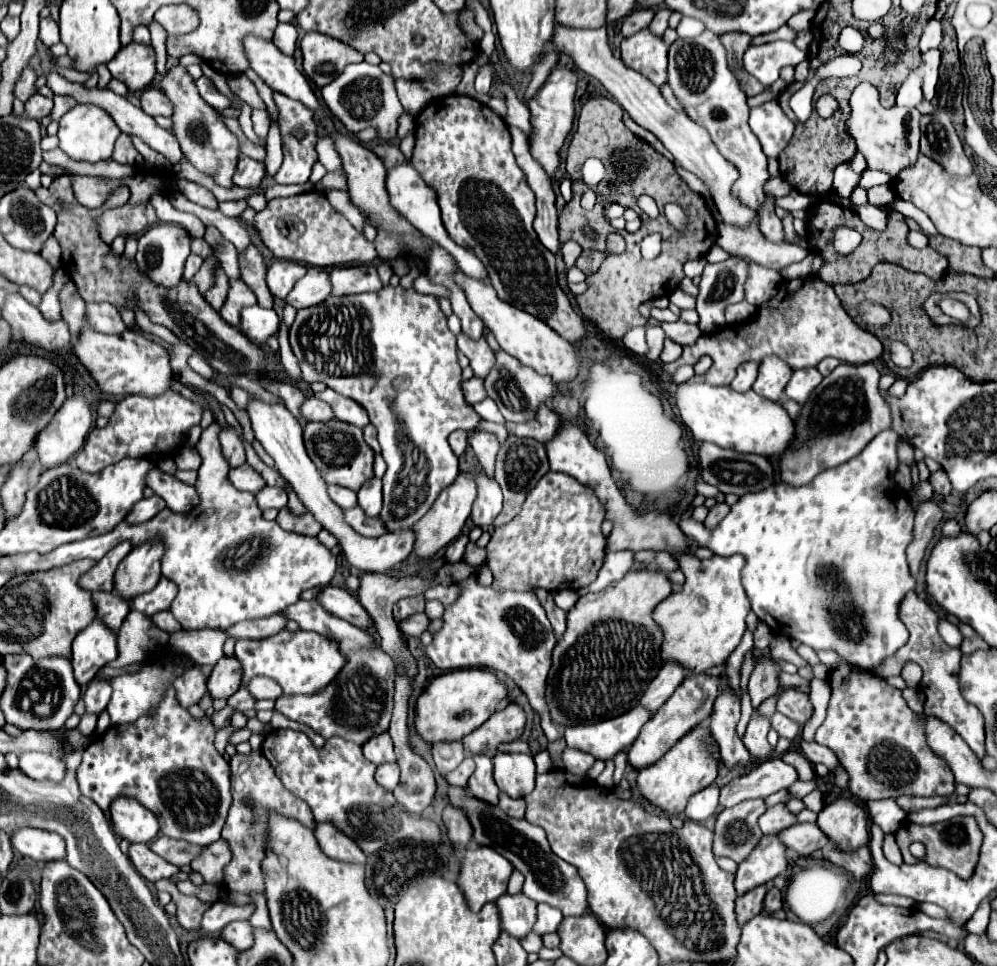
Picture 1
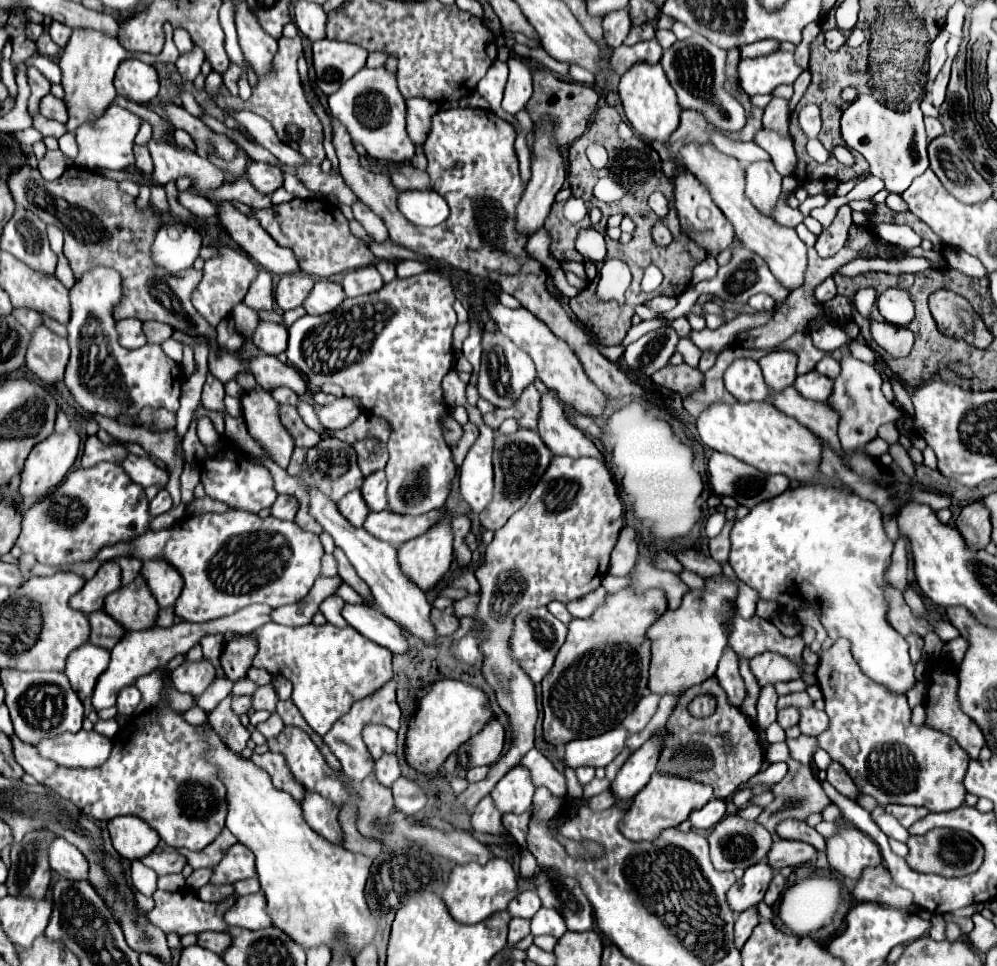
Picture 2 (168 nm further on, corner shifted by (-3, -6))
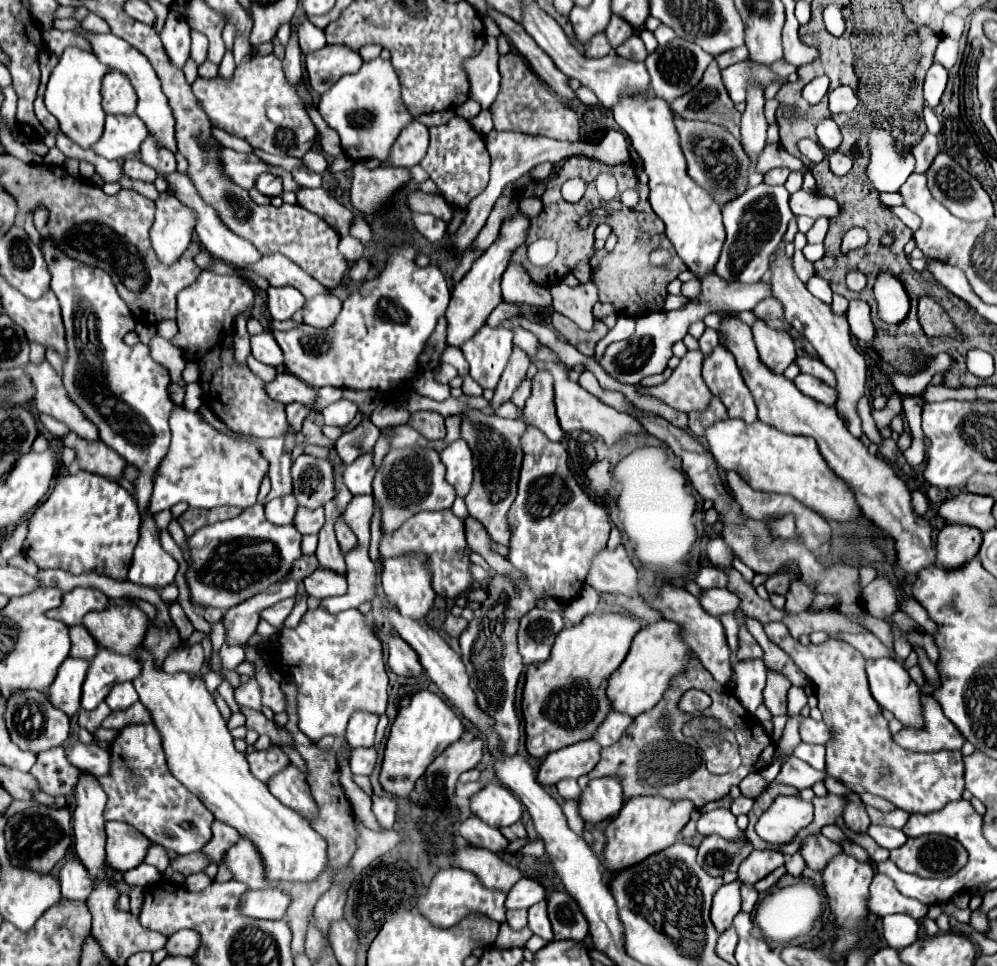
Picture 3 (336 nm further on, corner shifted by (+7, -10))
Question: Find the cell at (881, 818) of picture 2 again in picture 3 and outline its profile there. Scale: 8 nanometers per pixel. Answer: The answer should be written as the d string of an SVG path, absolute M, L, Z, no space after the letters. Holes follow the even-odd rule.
M870 824L868 836L872 836L876 840L876 844L880 844L886 850L900 848L906 842L906 836L902 830L896 830L890 826L878 826L878 824Z

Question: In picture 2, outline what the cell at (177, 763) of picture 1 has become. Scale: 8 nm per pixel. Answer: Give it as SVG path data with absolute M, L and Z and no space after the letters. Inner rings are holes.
M160 702L156 708L146 710L134 718L130 718L114 736L114 750L110 758L98 768L66 768L58 766L54 776L44 780L44 786L60 794L62 798L78 804L82 812L88 816L108 822L118 814L132 814L142 818L150 828L158 832L158 836L172 848L188 848L202 850L206 848L224 828L226 820L226 788L216 778L214 766L202 760L202 752L206 750L204 736L198 726L188 724L176 710L168 708Z

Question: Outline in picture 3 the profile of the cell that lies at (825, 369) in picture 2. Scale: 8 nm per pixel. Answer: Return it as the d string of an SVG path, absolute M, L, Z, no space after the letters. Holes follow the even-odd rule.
M802 356L802 358L796 358L796 364L800 366L800 372L804 374L810 374L814 378L820 378L822 382L826 382L828 386L834 386L836 380L834 380L834 372L824 366L820 360L816 358L810 358L810 356Z

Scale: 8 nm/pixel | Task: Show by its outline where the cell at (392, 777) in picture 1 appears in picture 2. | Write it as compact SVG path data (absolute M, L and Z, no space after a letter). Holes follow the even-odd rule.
M386 754L378 760L374 760L374 774L376 778L386 784L386 786L392 786L394 780L400 776L400 766L398 766L398 760L394 754Z

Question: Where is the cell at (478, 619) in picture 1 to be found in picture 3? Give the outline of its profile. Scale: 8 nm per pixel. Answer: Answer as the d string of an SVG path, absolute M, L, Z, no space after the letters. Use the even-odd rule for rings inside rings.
M544 608L530 610L520 620L518 630L518 652L524 664L540 664L550 658L556 634L564 628L564 618L558 612L548 612Z

